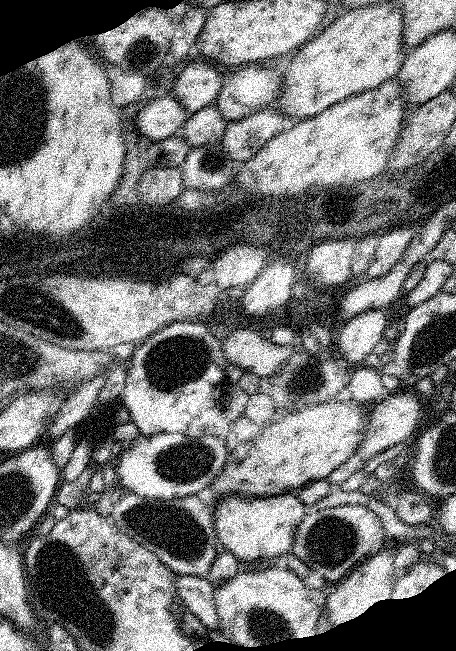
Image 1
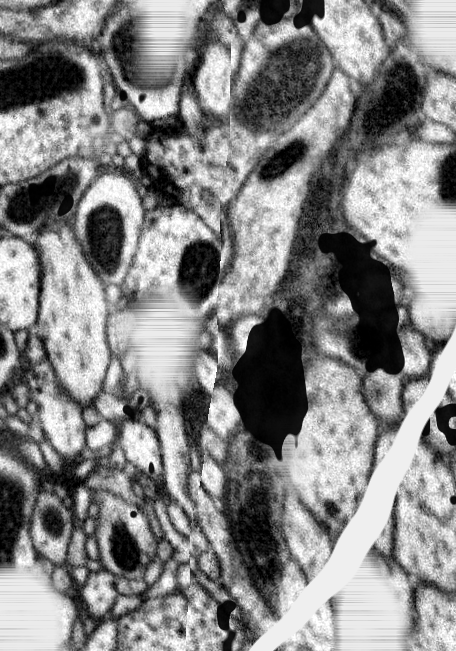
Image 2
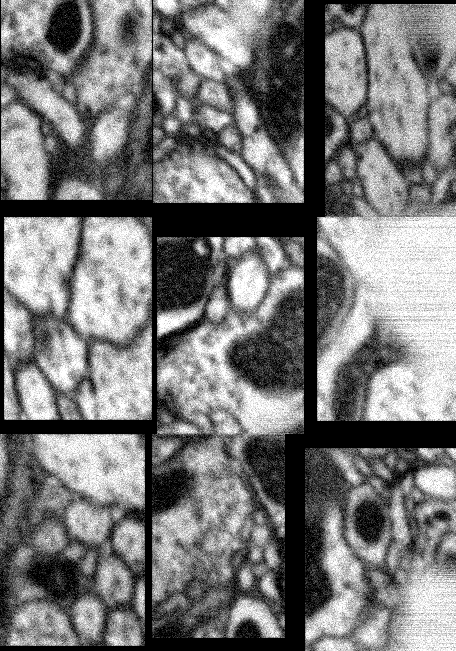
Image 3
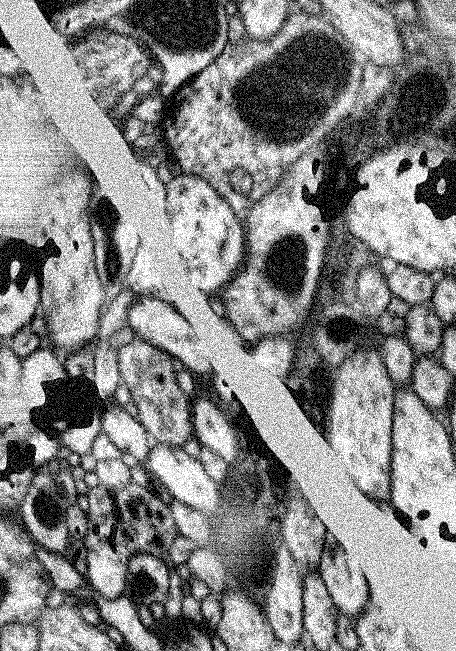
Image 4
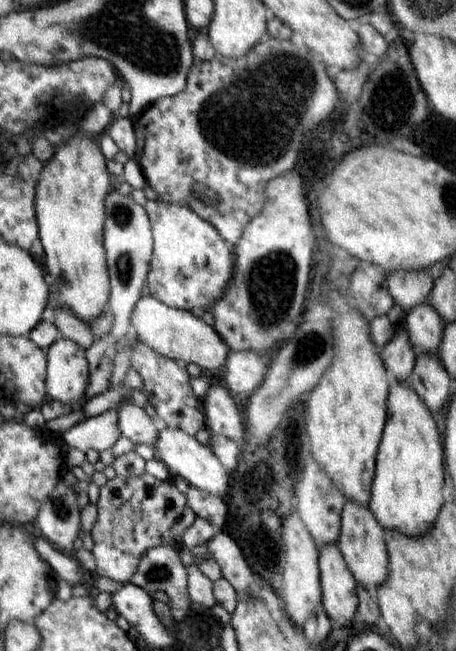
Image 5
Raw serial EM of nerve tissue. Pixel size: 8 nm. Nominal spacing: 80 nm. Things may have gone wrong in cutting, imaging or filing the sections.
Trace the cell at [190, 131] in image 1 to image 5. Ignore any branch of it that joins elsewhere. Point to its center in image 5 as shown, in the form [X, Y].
[425, 327]

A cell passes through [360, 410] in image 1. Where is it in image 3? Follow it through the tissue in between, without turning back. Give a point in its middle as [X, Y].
[396, 94]

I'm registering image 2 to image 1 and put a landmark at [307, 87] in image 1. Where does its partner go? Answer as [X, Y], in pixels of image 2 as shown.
[422, 490]

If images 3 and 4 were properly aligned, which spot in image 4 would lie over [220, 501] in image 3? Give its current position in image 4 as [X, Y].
[109, 67]

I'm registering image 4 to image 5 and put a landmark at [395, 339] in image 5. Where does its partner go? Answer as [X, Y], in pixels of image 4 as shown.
[399, 327]

